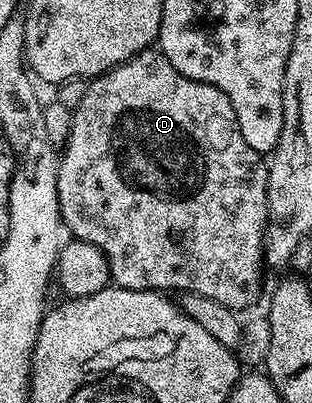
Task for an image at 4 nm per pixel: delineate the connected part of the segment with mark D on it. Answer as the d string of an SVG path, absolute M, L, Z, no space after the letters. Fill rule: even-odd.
M149 47L145 49L143 53L134 55L126 63L122 63L118 67L111 69L110 72L102 74L101 77L91 78L86 87L86 95L82 95L82 103L78 103L78 107L71 110L71 114L72 122L69 127L68 140L62 145L62 152L59 154L58 164L56 166L56 186L58 187L60 219L66 226L67 232L68 229L72 232L69 234L71 234L75 240L94 243L94 247L98 247L108 256L108 266L110 267L112 281L122 289L151 289L153 291L172 291L168 289L176 289L175 291L206 295L206 299L215 299L216 302L222 303L226 307L237 311L243 311L247 305L254 304L256 296L260 293L260 284L264 281L264 273L266 274L264 232L268 229L268 166L262 154L258 151L254 151L254 147L250 147L250 143L246 143L246 139L242 139L242 131L238 127L238 119L234 115L234 107L230 107L230 99L226 99L226 95L222 95L222 91L218 91L218 87L210 87L206 83L195 81L186 75L182 75L182 71L178 71L178 67L174 67L174 63L170 63L170 59L166 59L164 53Z

